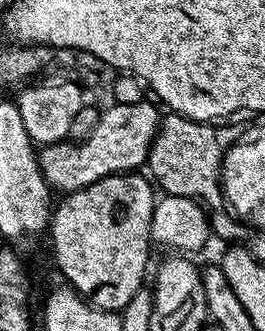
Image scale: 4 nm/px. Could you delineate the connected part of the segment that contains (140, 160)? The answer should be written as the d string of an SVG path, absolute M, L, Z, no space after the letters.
M148 98L133 104L113 103L111 107L101 111L98 126L84 140L45 144L39 149L40 170L49 188L60 194L77 192L107 176L134 172L147 165L148 151L162 119L161 109Z

